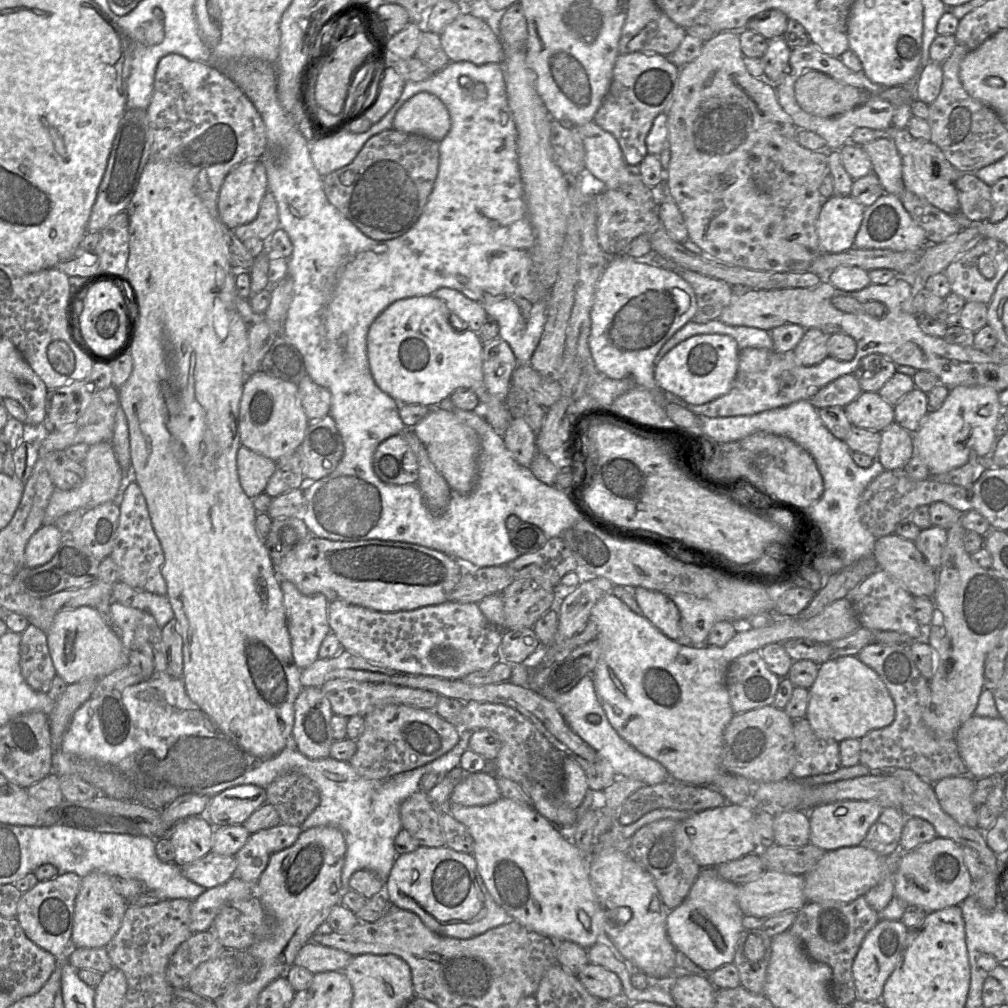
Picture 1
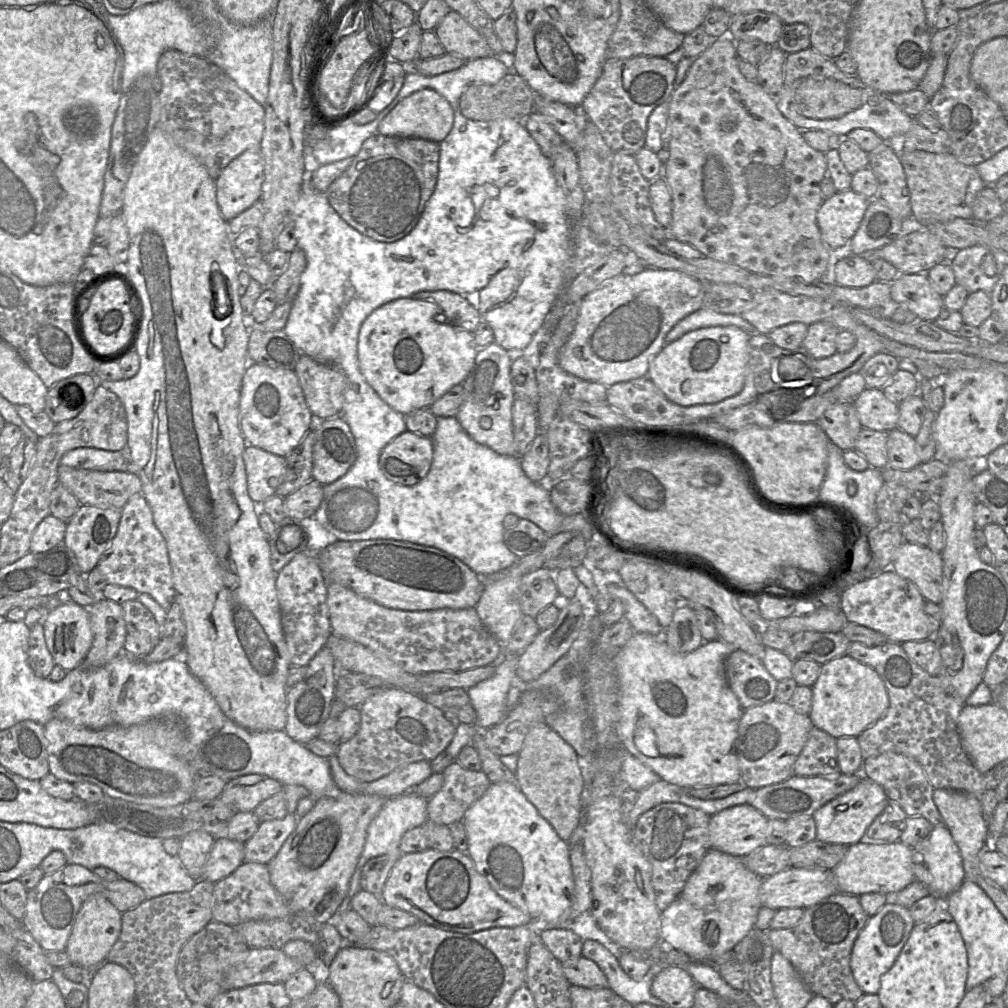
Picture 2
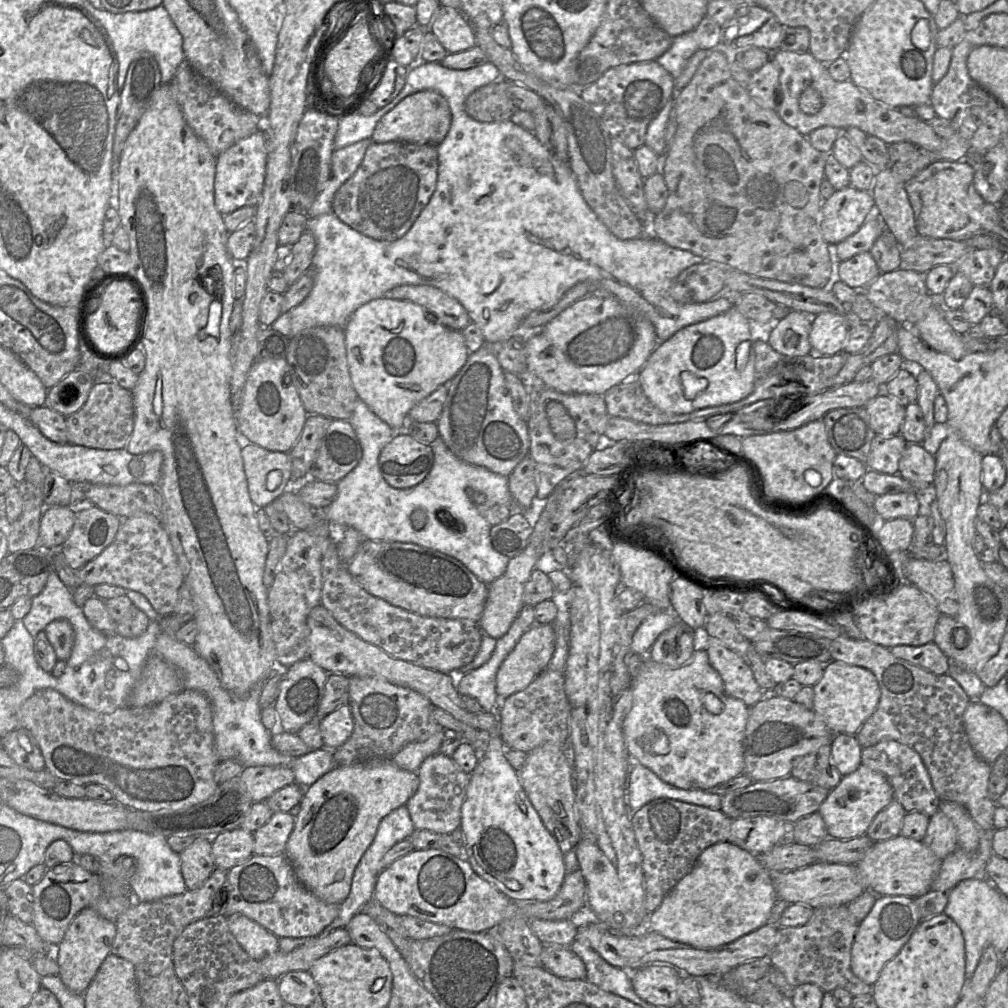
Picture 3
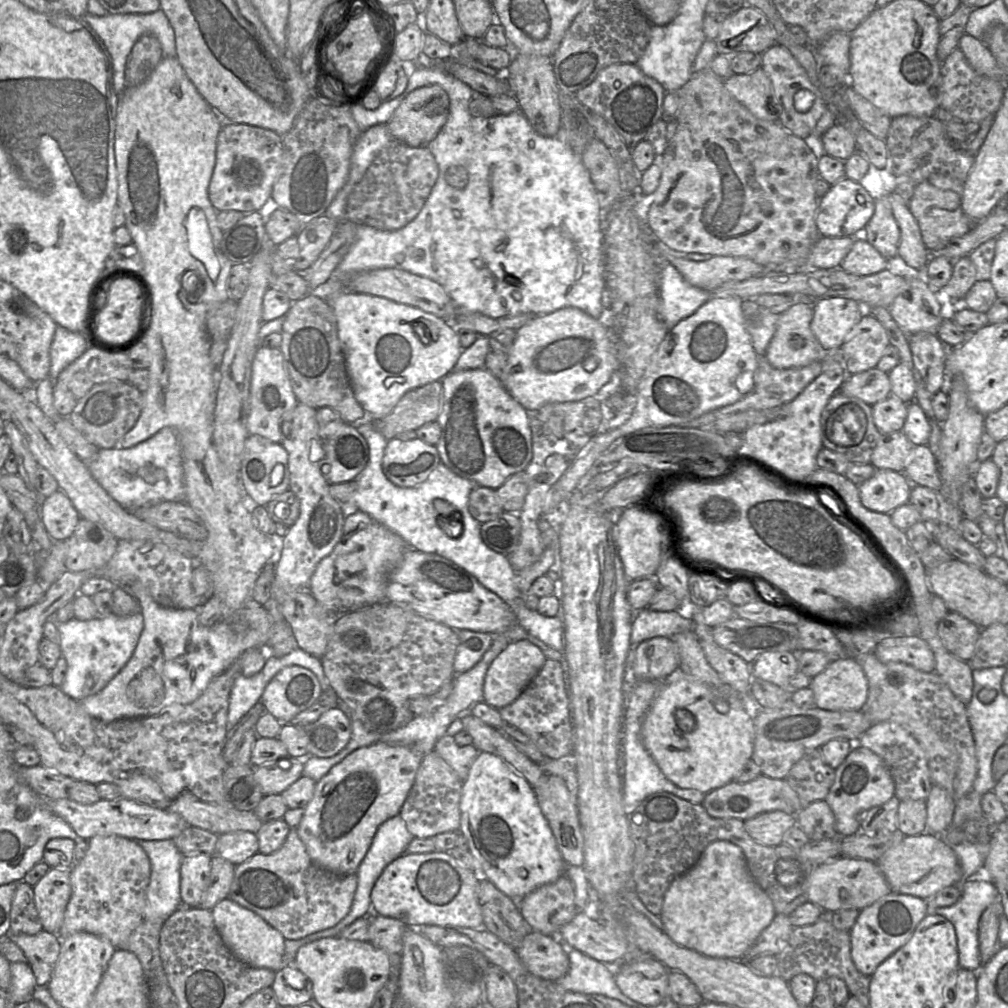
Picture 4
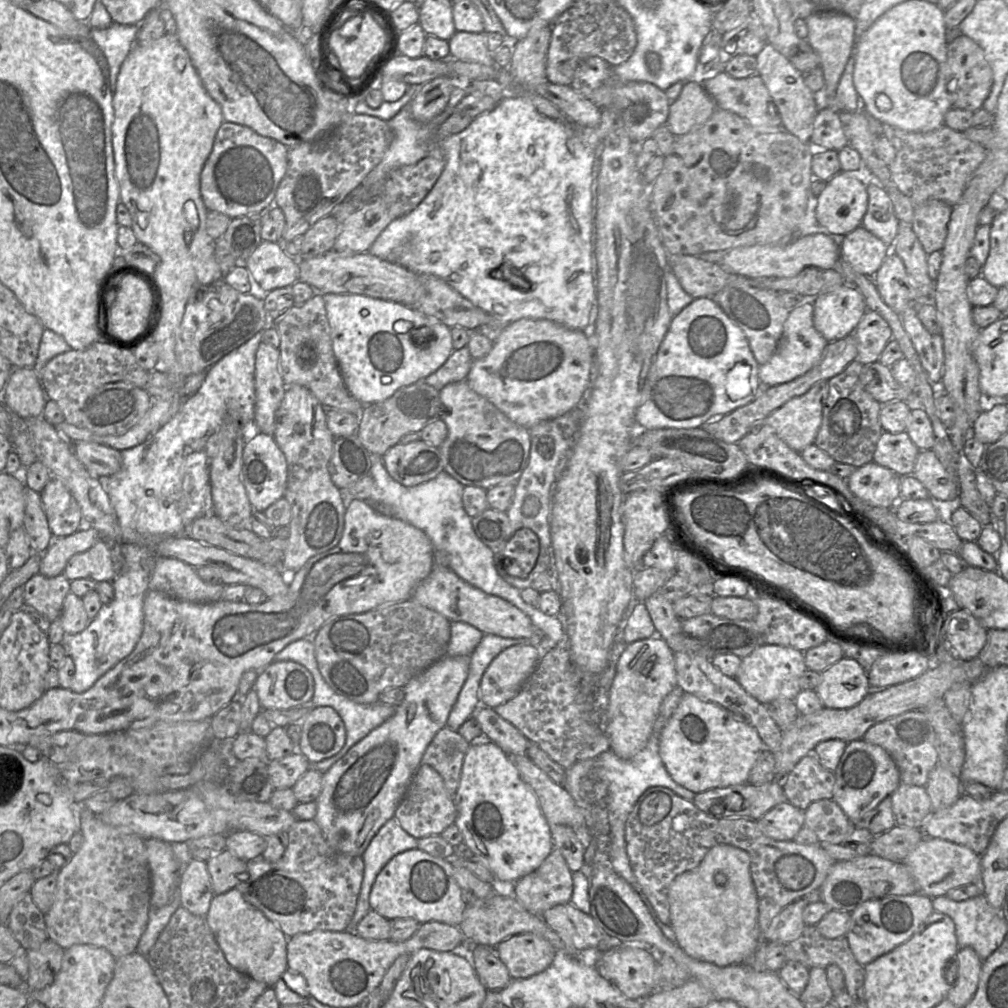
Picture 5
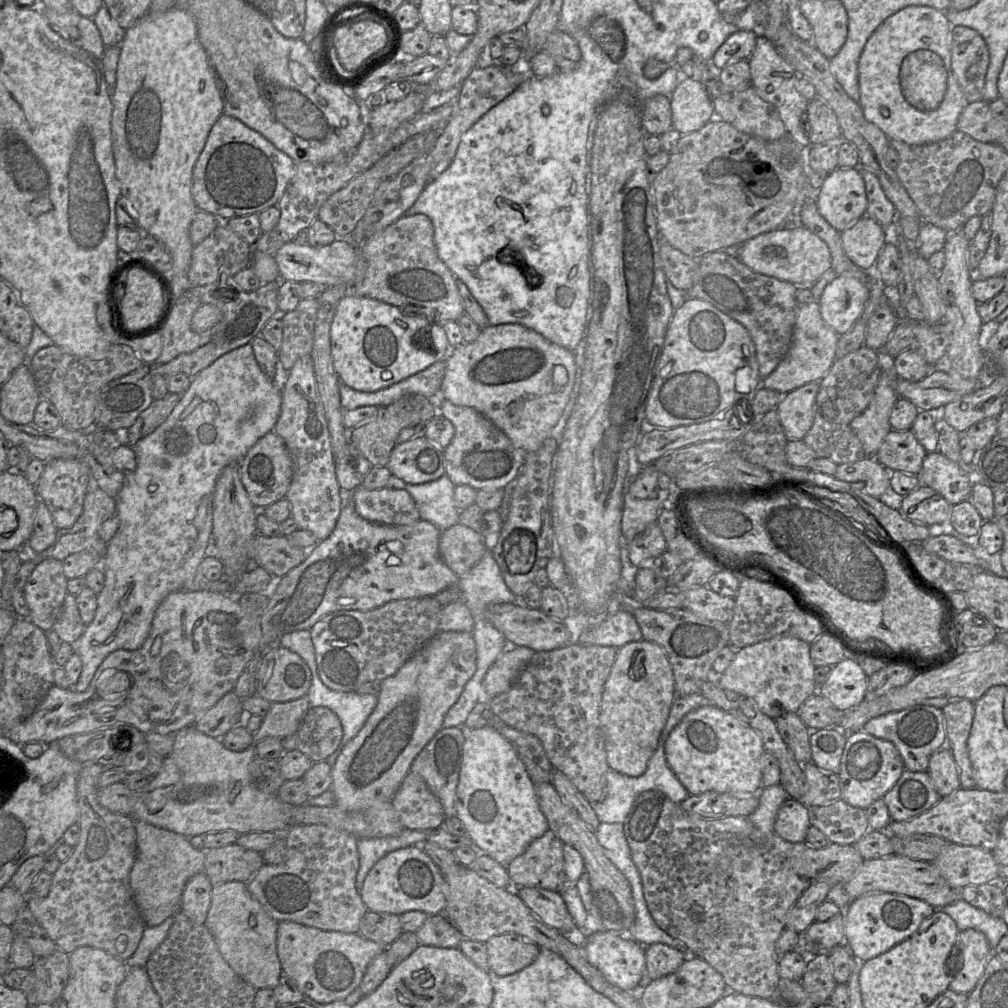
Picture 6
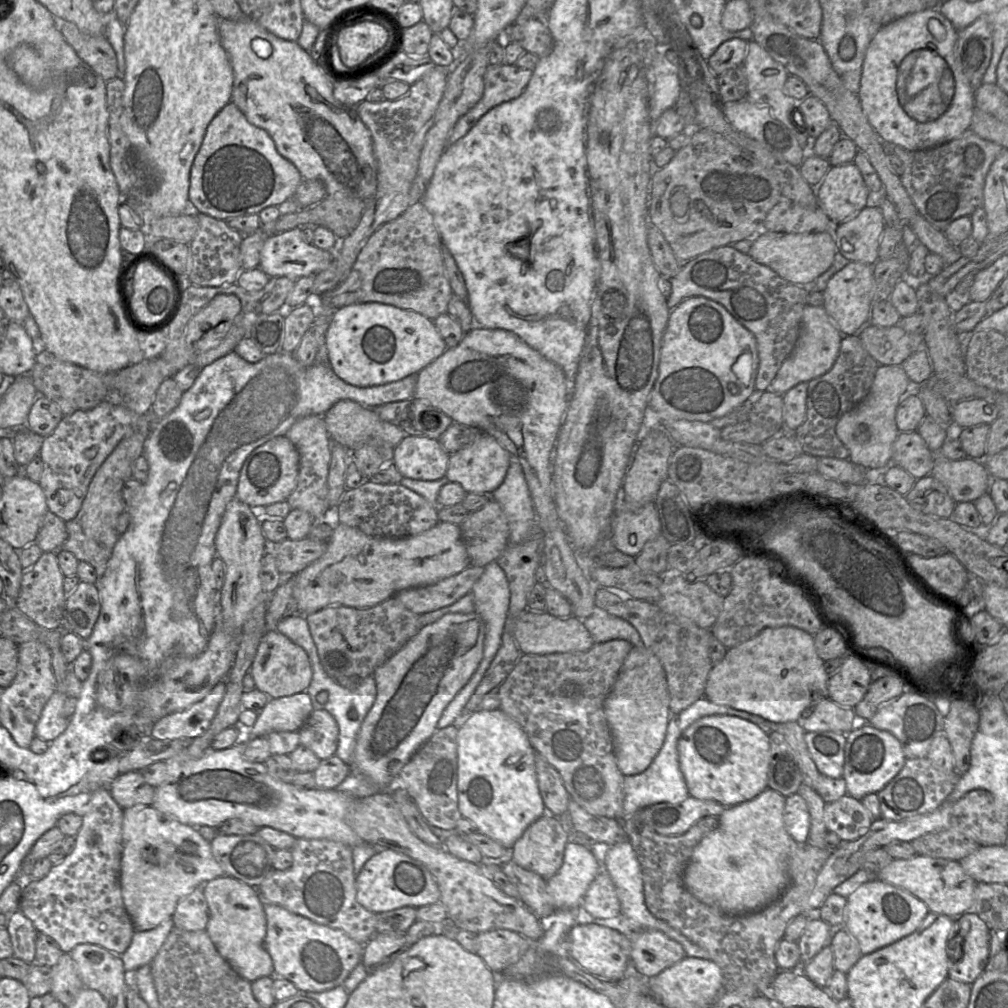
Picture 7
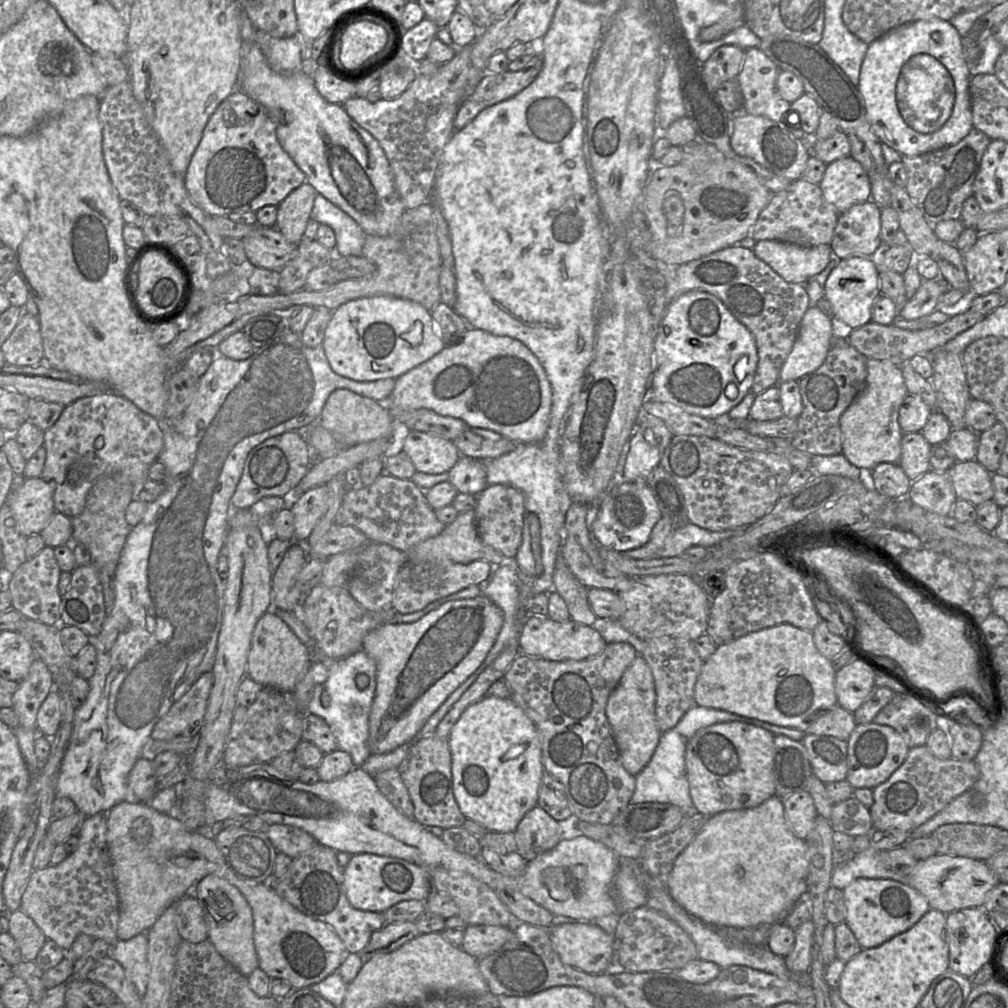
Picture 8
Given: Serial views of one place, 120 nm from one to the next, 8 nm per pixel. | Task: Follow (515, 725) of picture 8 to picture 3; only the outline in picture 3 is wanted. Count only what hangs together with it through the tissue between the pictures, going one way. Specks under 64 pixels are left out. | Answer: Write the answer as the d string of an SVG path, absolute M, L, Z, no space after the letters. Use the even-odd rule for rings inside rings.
M499 734L490 735L488 749L470 775L460 825L466 839L467 861L480 877L514 901L549 901L557 895L567 874L564 854L530 802L518 771L506 759L506 750ZM507 880L517 881L521 888L516 891L510 889L506 885Z

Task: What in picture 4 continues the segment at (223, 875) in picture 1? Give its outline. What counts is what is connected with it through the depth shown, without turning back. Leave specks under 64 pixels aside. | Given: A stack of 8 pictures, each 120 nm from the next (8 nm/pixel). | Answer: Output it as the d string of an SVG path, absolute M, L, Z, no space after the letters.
M235 831L218 835L216 855L234 865L240 865L258 853L259 841L256 833Z

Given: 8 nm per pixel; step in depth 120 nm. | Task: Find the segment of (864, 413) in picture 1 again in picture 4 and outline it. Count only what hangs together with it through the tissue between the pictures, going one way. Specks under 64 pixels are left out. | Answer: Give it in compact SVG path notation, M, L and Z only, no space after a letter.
M893 395L873 404L872 418L878 430L883 434L902 431L908 404Z

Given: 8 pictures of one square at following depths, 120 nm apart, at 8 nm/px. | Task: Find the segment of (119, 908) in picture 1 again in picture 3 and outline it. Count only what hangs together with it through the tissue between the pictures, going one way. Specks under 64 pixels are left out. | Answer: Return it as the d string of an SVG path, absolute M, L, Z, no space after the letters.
M91 907L83 909L70 923L64 938L54 949L59 977L76 994L84 994L103 961L111 953L116 936L116 923L100 916Z

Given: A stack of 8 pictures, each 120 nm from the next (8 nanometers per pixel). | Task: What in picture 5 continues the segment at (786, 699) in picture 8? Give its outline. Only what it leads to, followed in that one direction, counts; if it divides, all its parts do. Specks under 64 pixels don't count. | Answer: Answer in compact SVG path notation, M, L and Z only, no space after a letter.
M763 644L741 659L735 679L760 703L767 704L779 698L794 700L801 691L799 680L807 669L804 652L786 646Z

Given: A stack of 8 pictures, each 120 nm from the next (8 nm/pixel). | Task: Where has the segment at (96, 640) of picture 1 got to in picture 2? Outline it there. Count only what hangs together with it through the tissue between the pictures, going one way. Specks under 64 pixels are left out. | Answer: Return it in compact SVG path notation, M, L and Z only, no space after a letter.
M64 601L48 612L43 623L46 644L55 664L66 671L80 666L94 638L87 609Z

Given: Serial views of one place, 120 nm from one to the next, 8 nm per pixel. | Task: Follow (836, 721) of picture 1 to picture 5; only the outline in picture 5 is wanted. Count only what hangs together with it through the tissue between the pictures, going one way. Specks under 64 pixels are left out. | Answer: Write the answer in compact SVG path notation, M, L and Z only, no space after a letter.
M842 657L821 673L821 681L814 691L825 708L848 709L860 703L870 690L867 671L856 660Z

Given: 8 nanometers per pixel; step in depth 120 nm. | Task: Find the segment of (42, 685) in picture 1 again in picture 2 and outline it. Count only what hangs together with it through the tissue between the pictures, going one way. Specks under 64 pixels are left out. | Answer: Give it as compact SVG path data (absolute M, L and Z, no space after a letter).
M43 621L30 628L28 663L35 675L40 678L49 678L56 665L46 644Z

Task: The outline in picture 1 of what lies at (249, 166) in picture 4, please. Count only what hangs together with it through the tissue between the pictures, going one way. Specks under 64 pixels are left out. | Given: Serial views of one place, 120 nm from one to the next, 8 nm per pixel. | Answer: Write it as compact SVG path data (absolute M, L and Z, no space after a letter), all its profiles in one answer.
M262 159L237 165L225 177L219 191L219 220L231 230L252 222L267 192L268 181Z

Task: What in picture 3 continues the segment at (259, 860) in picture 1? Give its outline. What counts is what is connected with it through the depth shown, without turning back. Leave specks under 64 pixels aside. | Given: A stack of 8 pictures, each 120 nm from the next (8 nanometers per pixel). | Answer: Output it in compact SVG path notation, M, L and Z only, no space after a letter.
M274 813L264 826L253 833L253 855L273 856L285 852L295 821L290 813Z

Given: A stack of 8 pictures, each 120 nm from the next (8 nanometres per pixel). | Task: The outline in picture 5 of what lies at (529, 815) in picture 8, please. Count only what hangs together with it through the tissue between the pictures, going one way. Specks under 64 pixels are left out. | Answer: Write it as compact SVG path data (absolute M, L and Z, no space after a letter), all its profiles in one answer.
M554 847L536 870L523 876L514 883L502 883L502 885L511 884L513 896L521 905L530 913L542 916L548 909L571 901L573 893L572 873L561 851L557 847Z

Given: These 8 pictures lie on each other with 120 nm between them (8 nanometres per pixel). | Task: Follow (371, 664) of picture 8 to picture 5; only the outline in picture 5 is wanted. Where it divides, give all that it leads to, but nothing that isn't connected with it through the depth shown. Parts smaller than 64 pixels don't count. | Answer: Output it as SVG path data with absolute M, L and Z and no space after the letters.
M341 694L321 697L321 705L333 707L342 718L346 729L346 742L334 756L312 763L310 768L322 773L328 771L349 749L368 735L373 729L388 720L395 712L396 706L378 701L372 704L354 702Z

